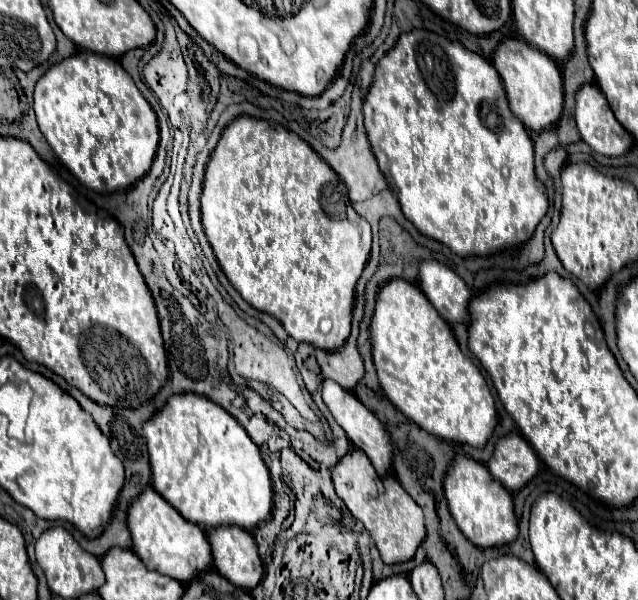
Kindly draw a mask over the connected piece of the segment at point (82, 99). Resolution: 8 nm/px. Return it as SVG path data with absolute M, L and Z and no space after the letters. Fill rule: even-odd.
M87 50L63 58L39 78L33 108L57 158L87 188L125 190L151 168L159 144L157 116L119 60Z

